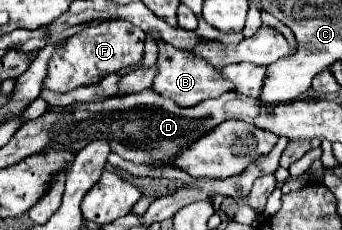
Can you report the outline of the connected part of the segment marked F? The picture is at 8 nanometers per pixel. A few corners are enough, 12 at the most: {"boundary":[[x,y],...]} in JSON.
{"boundary":[[93,22],[67,38],[43,88],[65,94],[141,64],[145,32]]}

